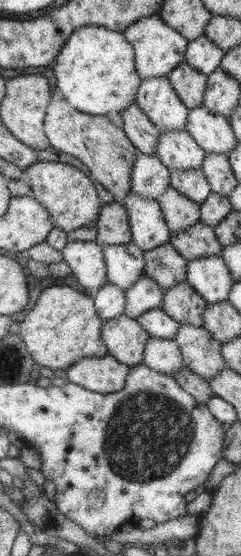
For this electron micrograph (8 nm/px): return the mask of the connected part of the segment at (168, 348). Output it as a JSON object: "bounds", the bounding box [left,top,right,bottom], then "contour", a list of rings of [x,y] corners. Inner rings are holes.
{"bounds":[142,337,184,375],"contour":[[[158,337],[148,339],[142,362],[151,369],[167,375],[173,375],[184,367],[178,343],[174,339]]]}

